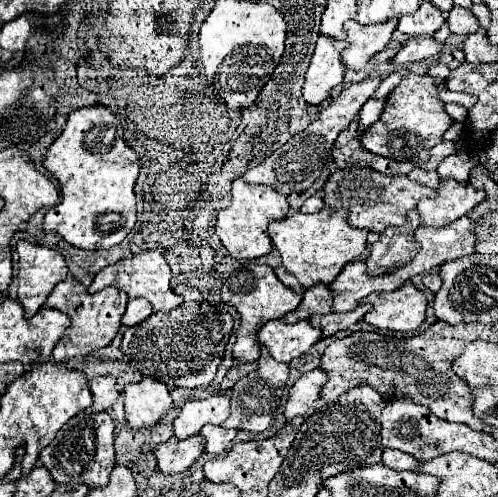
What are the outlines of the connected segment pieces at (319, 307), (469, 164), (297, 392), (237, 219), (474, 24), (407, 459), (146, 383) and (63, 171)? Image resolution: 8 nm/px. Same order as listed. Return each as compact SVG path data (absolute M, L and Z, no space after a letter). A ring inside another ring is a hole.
M314 285L310 289L304 291L304 297L302 297L302 303L284 317L286 323L296 323L296 321L302 321L302 319L310 319L312 315L324 315L324 313L330 313L332 309L332 297L328 293L328 287L326 285Z
M462 151L462 153L456 153L456 155L450 155L446 157L440 165L438 165L438 175L440 179L446 179L446 177L452 177L456 181L462 181L466 183L468 181L468 175L470 175L470 169L478 165L478 153L476 151Z
M312 369L304 373L292 387L288 395L288 403L284 409L286 419L292 419L296 415L306 415L306 411L316 407L316 401L320 397L320 391L324 383L328 381L328 375L324 369Z
M236 179L232 185L232 203L216 217L216 235L222 245L230 251L234 259L258 259L272 251L272 243L268 237L268 223L282 221L288 217L288 199L274 189L264 185L248 185L242 179Z
M458 5L452 7L452 15L448 13L448 25L450 25L450 31L456 35L470 35L470 33L480 31L480 23L472 15L472 11L462 9Z
M384 449L382 463L392 469L414 469L416 467L416 459L412 455L406 455L406 453L394 451L394 449Z
M146 377L140 383L132 383L124 387L124 409L126 409L126 421L130 423L132 429L152 427L168 413L168 409L172 409L172 399L164 383Z
M94 105L70 113L62 135L44 153L44 169L60 185L58 203L44 215L44 233L56 233L66 243L100 251L118 245L136 223L134 183L140 171L138 155L124 143L120 121L108 107Z

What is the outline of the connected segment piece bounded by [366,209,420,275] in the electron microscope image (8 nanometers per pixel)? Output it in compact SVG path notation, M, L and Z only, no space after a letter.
M418 209L408 211L406 223L400 227L388 227L380 239L370 247L366 261L371 275L389 273L406 263L418 253L414 231L420 225Z

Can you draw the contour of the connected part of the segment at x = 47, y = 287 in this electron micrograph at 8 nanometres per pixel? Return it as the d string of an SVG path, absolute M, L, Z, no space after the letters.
M22 239L22 241L18 241L16 251L18 251L18 301L22 303L22 307L26 311L26 319L30 319L42 309L42 305L46 303L52 289L60 281L64 281L64 277L68 277L68 267L66 267L64 257L50 247L34 245L34 243L28 243Z

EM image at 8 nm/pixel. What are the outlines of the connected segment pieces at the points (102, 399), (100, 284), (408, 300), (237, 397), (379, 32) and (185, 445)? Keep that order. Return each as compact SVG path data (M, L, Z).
M106 375L106 377L94 377L90 383L90 391L92 391L92 397L94 397L94 403L90 405L90 411L92 413L102 413L102 411L108 411L114 401L118 399L118 385L116 385L116 379Z
M150 249L150 251L142 251L140 255L134 255L130 259L122 259L114 265L104 267L100 273L96 273L96 279L88 287L88 293L96 293L108 285L114 285L120 291L124 291L128 297L146 297L152 303L154 311L170 311L170 309L176 309L178 305L182 305L182 297L178 297L170 287L170 275L172 275L172 271L170 271L166 259L162 257L162 253L156 249Z
M410 281L390 293L372 293L364 297L362 303L372 305L372 311L364 315L364 321L378 329L412 331L424 321L426 295Z
M266 349L260 351L258 357L258 369L242 377L234 387L232 387L232 397L230 397L230 417L222 423L226 429L244 429L244 431L254 431L260 433L270 427L274 413L280 405L284 387L288 381L288 365L274 361Z
M354 19L346 21L344 31L348 33L348 47L342 51L340 57L344 67L352 71L364 69L364 65L390 43L396 23L396 19L380 25L360 25Z
M170 437L166 443L154 447L154 455L158 461L158 469L164 475L174 475L186 471L200 455L200 437L188 437L178 441L176 437Z

